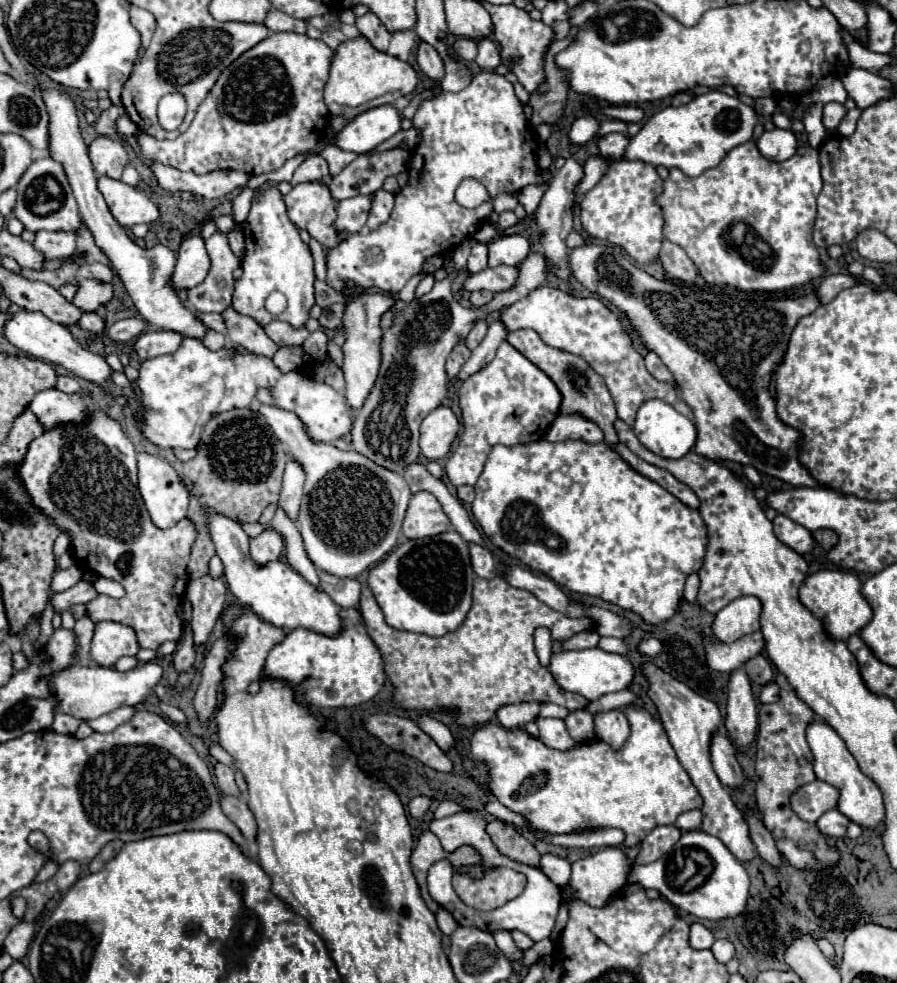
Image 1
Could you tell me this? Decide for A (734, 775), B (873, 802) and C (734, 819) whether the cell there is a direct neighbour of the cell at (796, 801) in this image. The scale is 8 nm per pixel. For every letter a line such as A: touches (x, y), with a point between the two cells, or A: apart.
A: apart
B: touches (831, 786)
C: apart

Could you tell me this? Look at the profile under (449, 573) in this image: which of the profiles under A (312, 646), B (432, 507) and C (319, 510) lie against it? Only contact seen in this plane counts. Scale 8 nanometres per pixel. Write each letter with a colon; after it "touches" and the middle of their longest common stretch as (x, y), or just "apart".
A: apart
B: touches (427, 536)
C: touches (385, 555)

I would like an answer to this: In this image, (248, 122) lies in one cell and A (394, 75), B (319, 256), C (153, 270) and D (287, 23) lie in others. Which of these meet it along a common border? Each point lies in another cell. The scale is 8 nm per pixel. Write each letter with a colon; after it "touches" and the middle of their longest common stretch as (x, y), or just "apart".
A: touches (325, 85)
B: apart
C: apart
D: touches (288, 31)

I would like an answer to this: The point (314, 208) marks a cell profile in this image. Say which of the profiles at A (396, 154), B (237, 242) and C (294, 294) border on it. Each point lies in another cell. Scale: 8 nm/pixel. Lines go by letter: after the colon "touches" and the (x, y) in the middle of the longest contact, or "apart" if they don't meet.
A: touches (331, 192)
B: apart
C: touches (287, 214)

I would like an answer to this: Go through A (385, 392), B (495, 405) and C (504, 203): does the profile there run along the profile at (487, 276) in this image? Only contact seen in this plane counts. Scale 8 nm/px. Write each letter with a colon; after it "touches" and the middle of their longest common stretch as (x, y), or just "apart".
A: touches (512, 284)
B: apart
C: apart

